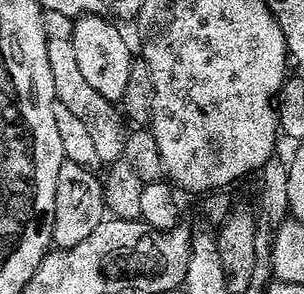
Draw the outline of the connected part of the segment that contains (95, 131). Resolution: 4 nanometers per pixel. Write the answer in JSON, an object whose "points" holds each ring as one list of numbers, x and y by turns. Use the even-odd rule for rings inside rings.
{"points":[[70,38,47,39,48,67,52,69,52,86,57,103,68,106,84,126,88,126,88,134,96,149,99,161,109,166,116,160,123,159,122,151,126,145,128,124,120,111,119,105,99,94,84,78,80,65,76,63,76,49,72,47]]}

